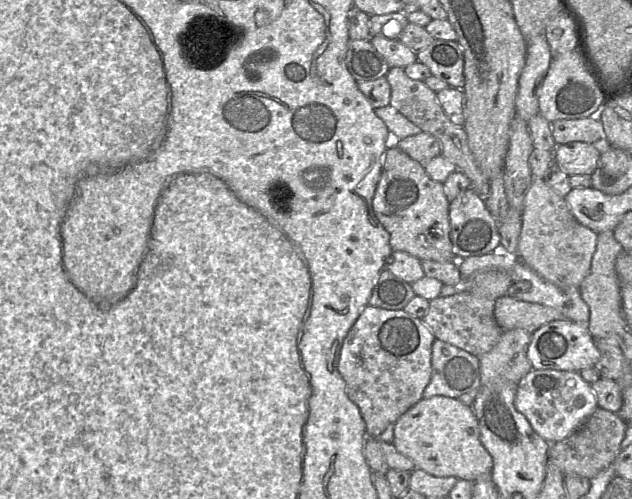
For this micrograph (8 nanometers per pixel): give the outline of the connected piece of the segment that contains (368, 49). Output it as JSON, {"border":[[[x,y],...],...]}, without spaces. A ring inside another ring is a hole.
{"border":[[[350,39],[347,44],[346,65],[358,81],[370,81],[385,76],[389,65],[369,39]]]}

